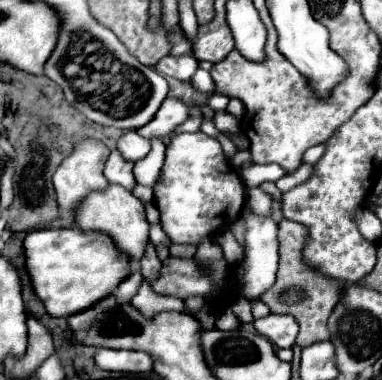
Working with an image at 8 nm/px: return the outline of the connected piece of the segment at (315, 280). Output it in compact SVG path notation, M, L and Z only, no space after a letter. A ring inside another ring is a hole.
M284 219L278 225L278 241L280 241L280 269L278 269L278 277L276 283L264 291L264 295L260 295L260 299L270 307L272 313L290 313L296 317L298 325L300 325L300 333L298 333L298 341L296 345L306 347L318 341L328 341L328 315L332 313L332 305L336 303L336 299L340 299L340 283L332 283L332 279L324 279L324 275L316 275L314 271L308 271L308 267L304 267L300 263L300 247L304 243L304 227L298 223L292 223L288 219ZM288 291L300 291L302 299L288 303L284 301L284 293Z

